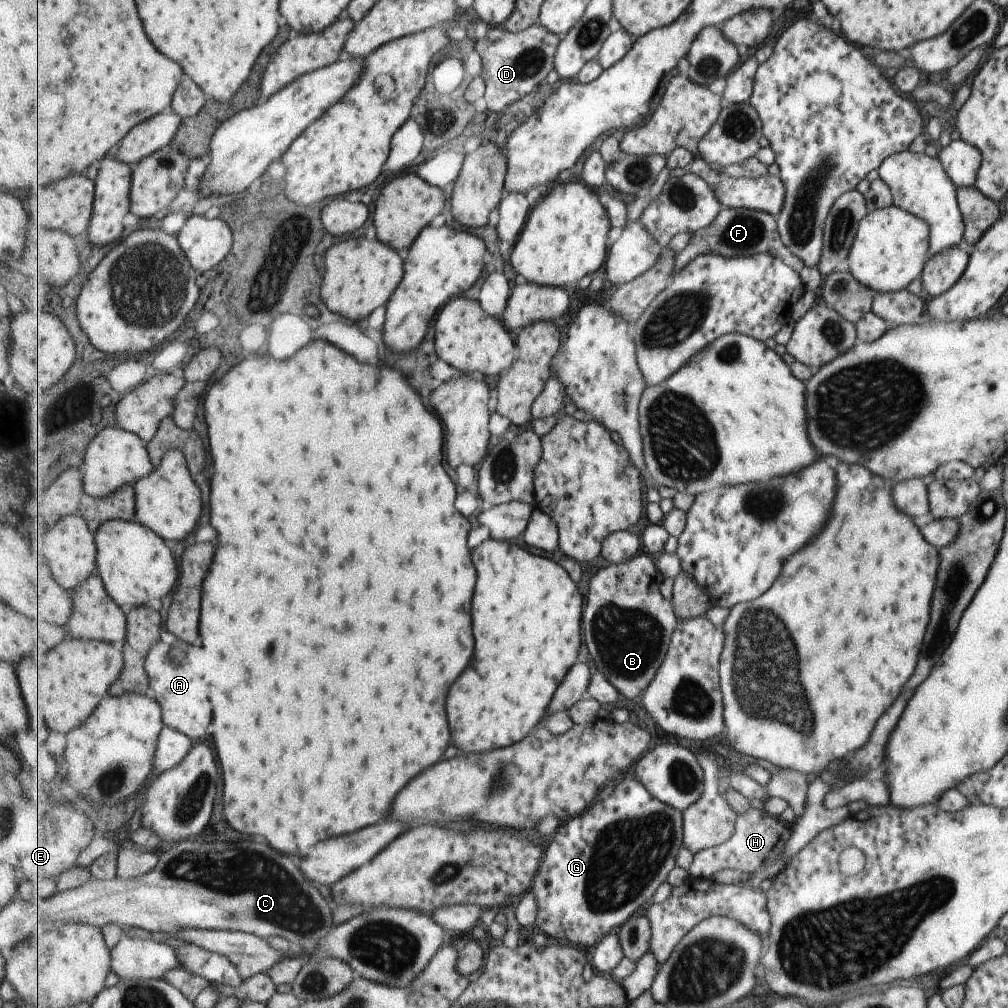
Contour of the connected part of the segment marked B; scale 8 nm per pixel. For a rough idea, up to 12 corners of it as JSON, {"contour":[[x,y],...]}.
{"contour":[[657,557],[590,579],[583,636],[629,700],[678,629]]}

